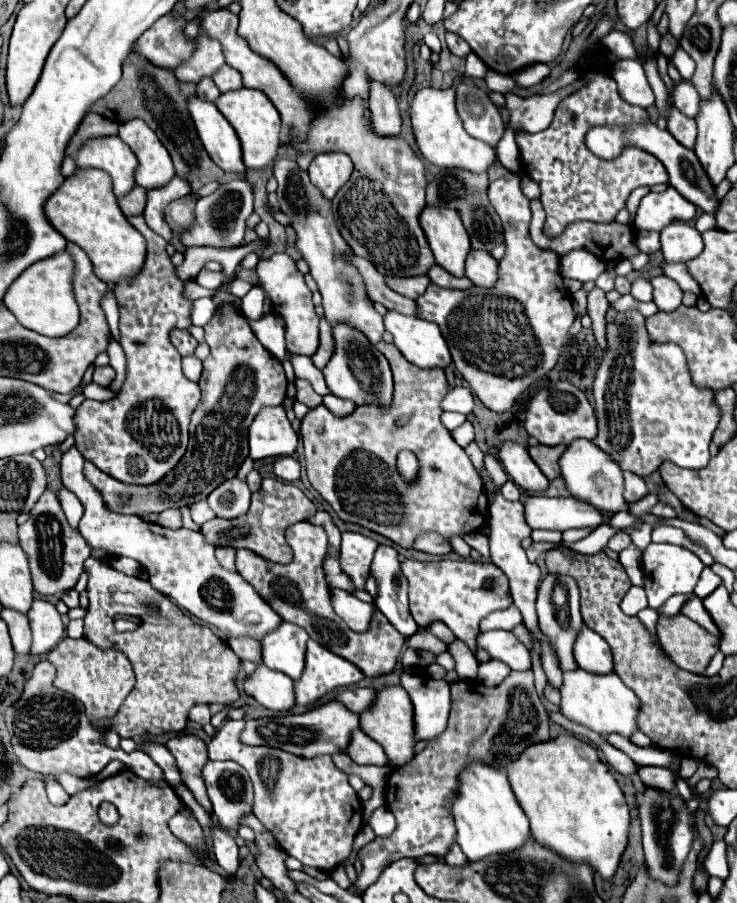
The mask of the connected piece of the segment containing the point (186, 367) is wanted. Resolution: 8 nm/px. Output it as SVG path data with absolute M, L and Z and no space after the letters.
M186 356L186 358L182 358L182 372L188 380L198 382L200 374L202 374L202 362L196 356Z

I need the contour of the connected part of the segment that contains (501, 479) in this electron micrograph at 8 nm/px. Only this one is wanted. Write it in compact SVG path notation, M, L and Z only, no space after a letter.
M486 456L486 458L484 458L484 464L486 464L486 470L488 470L490 478L492 478L494 488L496 488L496 490L500 490L500 488L504 486L504 482L508 480L508 476L506 476L504 468L500 466L498 458L496 458L496 456Z

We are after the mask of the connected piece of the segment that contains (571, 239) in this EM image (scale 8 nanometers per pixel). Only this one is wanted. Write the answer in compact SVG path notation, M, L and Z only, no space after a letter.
M532 200L530 202L530 208L532 208L532 226L530 226L530 236L534 240L536 246L544 248L544 250L554 250L558 256L564 256L568 254L570 250L576 250L576 248L584 248L592 254L596 254L600 260L608 262L608 260L622 260L622 258L630 258L634 254L638 254L638 248L636 248L636 238L634 238L634 230L632 226L626 226L626 224L616 224L616 222L608 222L608 224L596 224L596 222L574 222L574 224L568 224L566 226L566 232L562 232L562 236L546 236L542 232L544 228L544 220L546 220L546 213L540 200Z

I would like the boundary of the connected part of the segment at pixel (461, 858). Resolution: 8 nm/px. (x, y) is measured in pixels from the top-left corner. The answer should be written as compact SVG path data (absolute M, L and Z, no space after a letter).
M452 844L450 852L444 856L444 862L450 866L464 866L468 860L466 860L466 854L462 852L462 848L458 848L458 844Z

